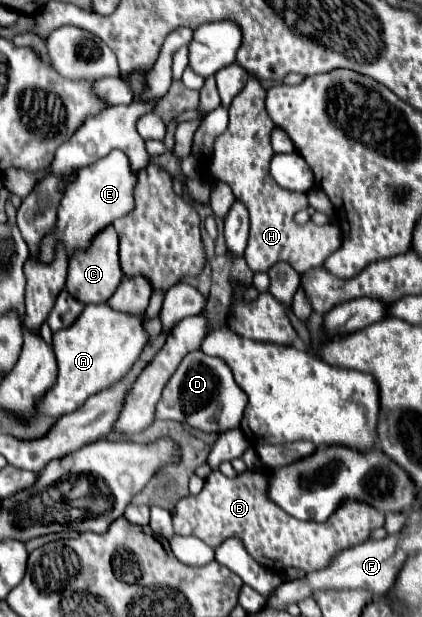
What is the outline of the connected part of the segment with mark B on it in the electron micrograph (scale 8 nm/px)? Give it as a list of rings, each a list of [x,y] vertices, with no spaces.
[[[212,471],[200,495],[188,495],[172,509],[176,535],[194,535],[212,549],[230,537],[238,537],[244,543],[244,549],[266,569],[278,563],[284,569],[294,567],[304,573],[312,573],[326,569],[340,551],[364,543],[372,529],[384,525],[384,515],[380,511],[356,501],[344,503],[328,521],[320,525],[298,521],[266,497],[264,485],[264,473],[258,471],[246,471],[234,479],[224,477],[220,471]]]

